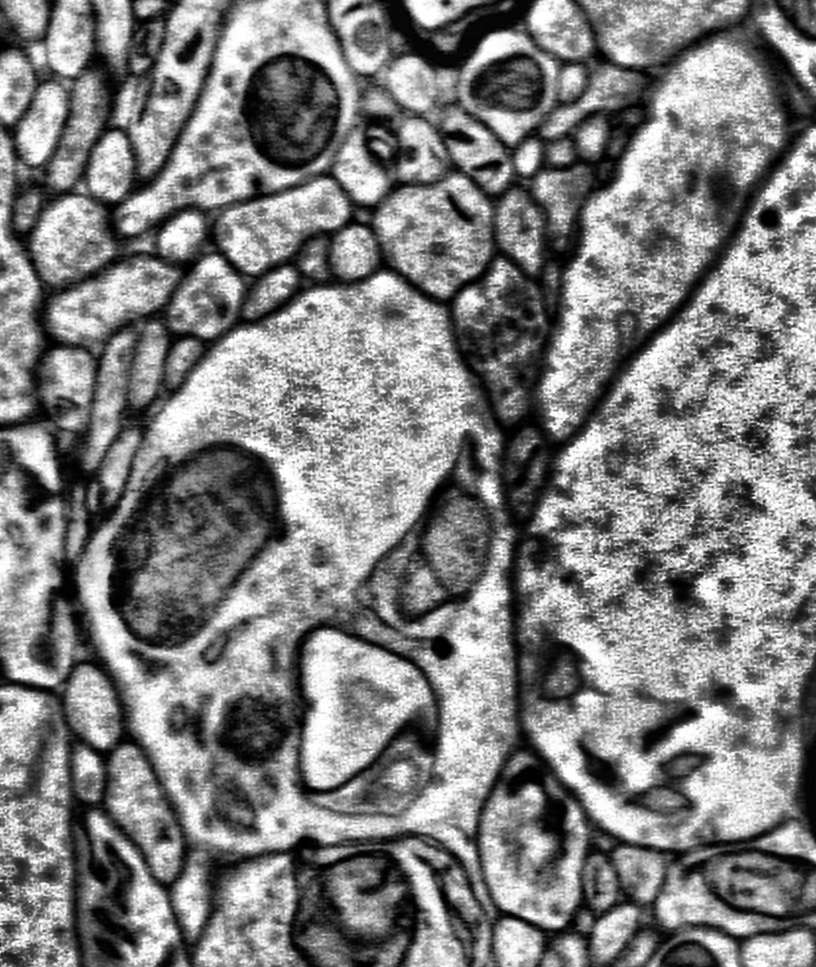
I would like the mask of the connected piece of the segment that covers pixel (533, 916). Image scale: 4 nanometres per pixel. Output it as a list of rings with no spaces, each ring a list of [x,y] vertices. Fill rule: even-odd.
[[[519,752],[509,759],[506,769],[507,779],[512,779],[512,785],[509,788],[497,787],[492,799],[484,807],[484,815],[480,817],[480,862],[485,873],[492,872],[492,881],[488,888],[496,895],[504,916],[530,922],[545,934],[564,934],[571,929],[568,927],[571,926],[580,903],[583,900],[585,903],[586,900],[586,869],[590,864],[590,821],[580,801],[569,794],[559,780],[528,772],[532,768],[532,760],[526,753]]]

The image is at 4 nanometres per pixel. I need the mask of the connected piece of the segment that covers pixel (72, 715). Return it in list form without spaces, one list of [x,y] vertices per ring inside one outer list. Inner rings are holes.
[[[80,662],[73,668],[62,689],[62,711],[71,735],[75,739],[77,736],[83,747],[92,748],[101,754],[111,754],[125,739],[126,712],[120,709],[120,696],[112,686],[113,677],[97,664]]]

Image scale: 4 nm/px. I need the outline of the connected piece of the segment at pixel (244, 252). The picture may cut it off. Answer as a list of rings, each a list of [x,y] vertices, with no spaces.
[[[321,178],[311,180],[310,183],[294,190],[266,194],[244,204],[236,204],[233,208],[225,208],[215,217],[216,224],[214,220],[214,240],[216,236],[216,244],[220,247],[217,248],[219,255],[245,278],[259,278],[271,272],[273,268],[287,265],[299,253],[301,246],[313,236],[335,234],[353,223],[352,204],[344,192],[347,191],[337,184],[335,179]]]

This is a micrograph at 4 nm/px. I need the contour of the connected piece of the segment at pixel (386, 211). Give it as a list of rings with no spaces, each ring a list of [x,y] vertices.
[[[450,174],[438,184],[400,186],[397,189],[376,212],[374,231],[380,240],[383,259],[392,263],[389,264],[391,271],[425,296],[441,302],[455,301],[463,288],[470,287],[487,272],[497,255],[496,210],[493,201],[469,176],[459,174]]]

